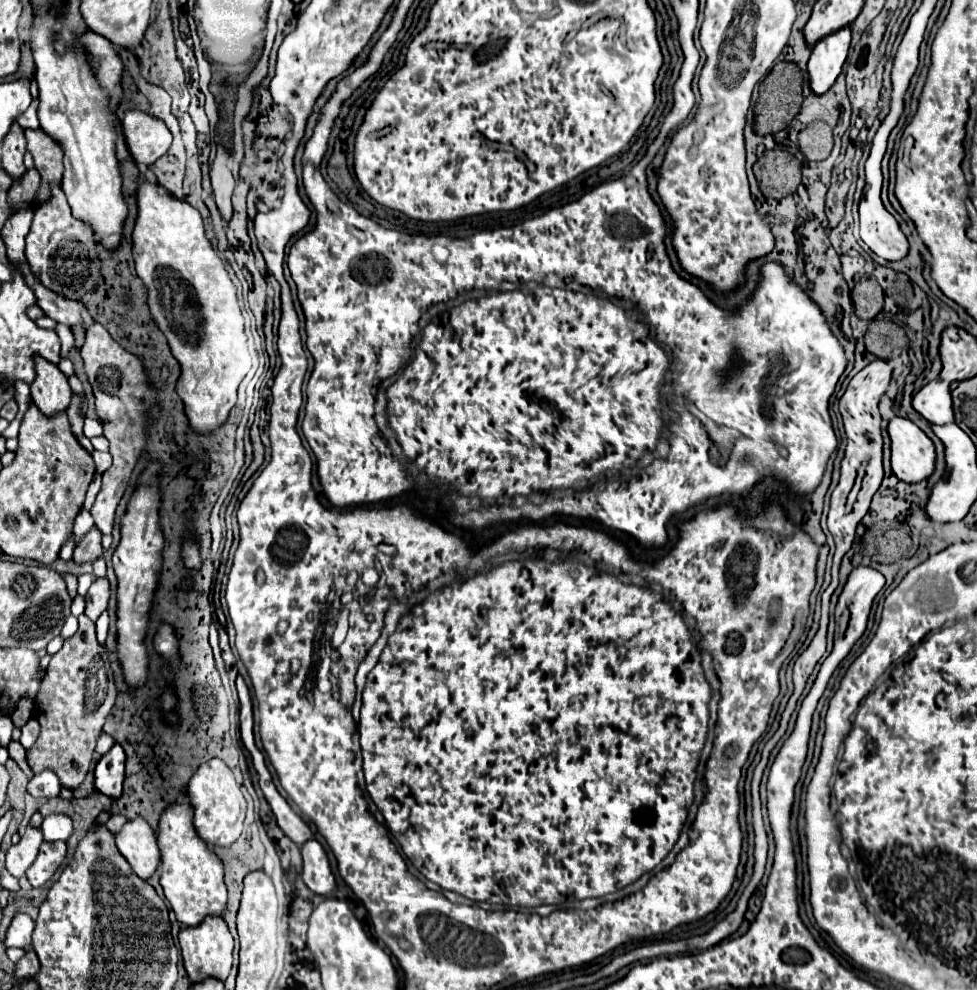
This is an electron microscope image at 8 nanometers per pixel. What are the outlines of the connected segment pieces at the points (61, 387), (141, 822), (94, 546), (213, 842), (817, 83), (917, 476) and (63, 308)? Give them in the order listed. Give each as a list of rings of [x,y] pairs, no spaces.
[[[36,358],[36,380],[30,386],[30,398],[44,416],[56,416],[68,410],[72,390],[58,366],[46,362],[44,358]]]
[[[144,818],[128,820],[120,832],[114,834],[120,854],[128,860],[132,870],[148,880],[160,862],[160,850],[156,844],[156,834]]]
[[[94,526],[86,536],[84,536],[84,540],[74,548],[74,562],[76,564],[84,564],[84,562],[94,562],[94,560],[98,560],[100,556],[102,556],[102,544],[100,544],[100,540],[102,540],[102,534],[98,532],[98,528]]]
[[[218,758],[204,762],[188,782],[188,802],[194,806],[194,828],[210,846],[230,846],[238,840],[246,816],[246,800],[234,780],[232,770]]]
[[[850,26],[834,32],[832,36],[820,40],[810,54],[808,60],[808,84],[812,94],[820,96],[830,90],[836,82],[838,74],[842,72],[842,64],[846,62],[848,48],[850,48]]]
[[[892,418],[888,422],[890,436],[890,466],[898,480],[920,482],[934,472],[934,444],[910,420]]]
[[[28,274],[28,286],[32,286],[32,290],[36,290],[36,304],[44,310],[46,316],[50,316],[52,320],[66,324],[66,326],[82,324],[82,316],[80,316],[80,312],[84,310],[82,302],[70,300],[70,298],[60,298],[60,294],[52,294],[52,290],[48,290],[46,286],[40,286],[40,282],[36,282],[36,278],[32,278],[32,274]]]

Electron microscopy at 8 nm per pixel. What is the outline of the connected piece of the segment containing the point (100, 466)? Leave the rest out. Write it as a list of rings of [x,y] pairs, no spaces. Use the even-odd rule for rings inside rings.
[[[94,450],[94,452],[92,452],[92,458],[94,458],[94,462],[96,462],[96,472],[100,472],[100,474],[112,466],[112,456],[110,456],[110,452],[98,452],[98,450]]]

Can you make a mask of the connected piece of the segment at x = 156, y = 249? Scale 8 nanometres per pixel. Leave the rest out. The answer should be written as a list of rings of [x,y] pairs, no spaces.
[[[146,176],[140,180],[138,188],[138,218],[132,232],[132,252],[136,260],[136,272],[148,288],[150,312],[168,338],[174,358],[182,366],[182,376],[176,384],[176,392],[186,406],[186,416],[194,432],[212,432],[224,424],[228,412],[236,404],[236,390],[250,370],[250,354],[244,334],[244,318],[236,298],[236,286],[230,280],[224,262],[214,252],[210,240],[204,234],[202,216],[188,202],[174,196],[160,196],[158,184],[148,182]]]

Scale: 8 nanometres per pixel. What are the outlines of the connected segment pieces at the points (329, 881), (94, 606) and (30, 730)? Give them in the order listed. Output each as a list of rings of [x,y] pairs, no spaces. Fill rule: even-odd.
[[[308,840],[302,846],[302,858],[304,858],[304,874],[302,874],[304,884],[314,894],[320,894],[320,896],[330,894],[336,886],[336,880],[334,880],[334,874],[330,870],[328,858],[326,858],[326,852],[320,846],[320,842]]]
[[[96,578],[96,582],[90,586],[86,594],[86,616],[96,622],[98,616],[108,608],[108,598],[110,598],[110,584],[106,578]]]
[[[30,718],[30,720],[26,722],[26,726],[21,729],[19,742],[28,750],[34,745],[38,734],[40,734],[40,724],[38,724],[34,718]]]

